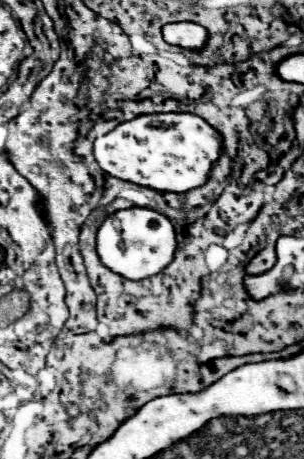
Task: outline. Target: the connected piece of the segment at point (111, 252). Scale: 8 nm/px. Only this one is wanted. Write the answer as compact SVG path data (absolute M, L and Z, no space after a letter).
M131 207L109 215L97 231L97 253L101 263L133 281L147 279L163 271L173 261L175 245L177 241L171 221L165 215L143 207Z

